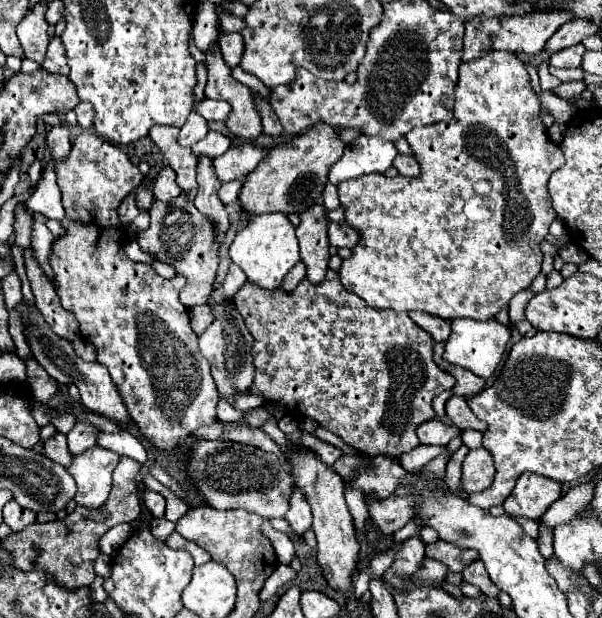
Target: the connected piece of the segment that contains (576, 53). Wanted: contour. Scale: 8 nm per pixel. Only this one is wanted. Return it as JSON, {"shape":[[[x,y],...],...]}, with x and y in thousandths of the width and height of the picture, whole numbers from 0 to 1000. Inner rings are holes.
{"shape":[[[953,71],[953,74],[944,74],[944,78],[937,78],[937,81],[927,81],[927,84],[920,84],[920,87],[914,91],[914,107],[924,107],[924,110],[963,107],[970,84],[973,84],[970,71]]]}

